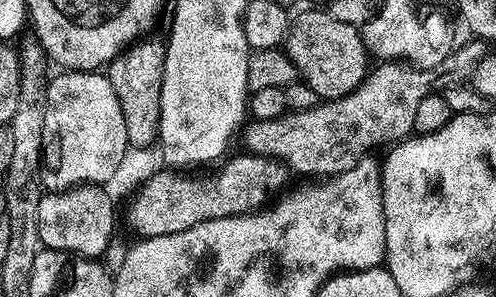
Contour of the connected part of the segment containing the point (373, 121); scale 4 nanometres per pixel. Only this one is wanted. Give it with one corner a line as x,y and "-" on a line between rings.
383,61
378,66
376,71
375,68
368,70
361,85
345,97
320,101
313,109
288,110
272,119
252,118
245,127
246,150
253,155
274,159
282,163
284,168
291,170
292,167
299,175
307,175
303,177
330,177
353,169
374,152
371,151
374,147
386,148
408,138
415,129
413,117
417,114
417,105
421,105
421,101
432,90
432,76
399,61

